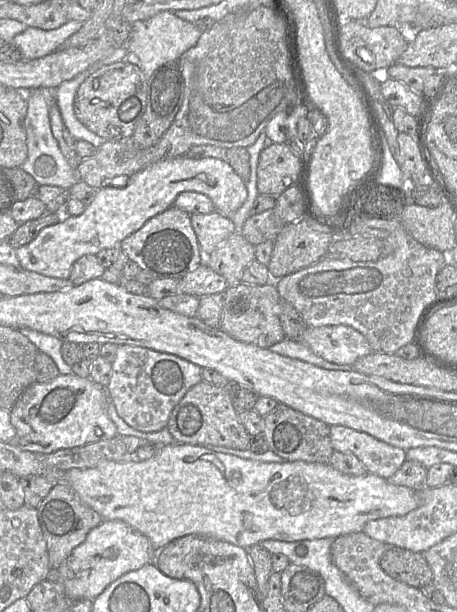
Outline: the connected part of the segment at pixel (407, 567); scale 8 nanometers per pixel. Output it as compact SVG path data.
M394 545L382 554L380 566L393 579L409 586L423 588L432 584L433 572L423 553Z

